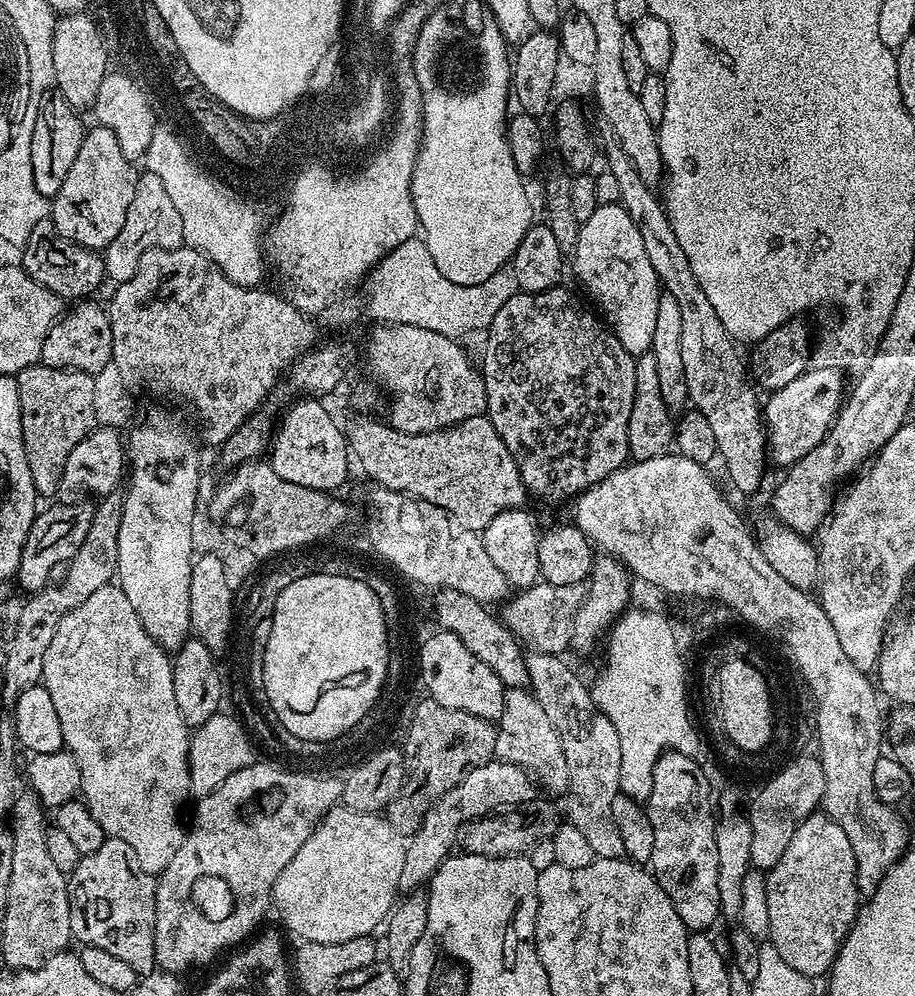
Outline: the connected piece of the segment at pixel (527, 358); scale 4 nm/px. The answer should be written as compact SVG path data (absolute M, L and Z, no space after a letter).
M557 286L535 294L520 292L514 298L510 298L510 302L506 302L506 306L498 310L498 314L494 314L494 322L490 322L486 335L483 337L485 340L482 375L486 390L486 415L488 421L494 426L494 430L498 430L502 442L506 442L506 450L510 450L514 458L520 471L520 480L529 497L537 496L540 500L566 499L565 501L575 498L590 486L602 482L602 478L614 474L614 470L623 468L629 459L628 427L630 426L630 406L634 406L636 357L628 353L626 346L622 346L622 342L618 342L616 335L602 323L601 317L595 311L592 312L587 312L578 301L572 300L571 294L564 289L564 286Z

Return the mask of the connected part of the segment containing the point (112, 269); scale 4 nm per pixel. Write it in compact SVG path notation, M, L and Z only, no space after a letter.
M144 170L139 173L134 190L134 199L130 201L130 210L126 210L126 222L122 222L122 230L118 230L118 238L103 249L104 274L113 285L134 278L134 270L138 270L138 262L142 262L142 254L155 248L170 250L184 244L182 234L182 218L178 209L170 199L170 193L158 174Z

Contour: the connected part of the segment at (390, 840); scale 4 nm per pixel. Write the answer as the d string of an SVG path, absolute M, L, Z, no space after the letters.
M343 806L331 808L320 820L320 825L310 834L310 838L306 838L306 842L302 842L302 850L298 850L298 854L294 854L294 858L290 858L290 862L286 862L286 870L282 870L282 874L278 874L278 878L272 887L272 904L274 912L284 919L284 924L299 939L304 942L322 942L329 944L330 942L350 942L350 938L362 938L363 936L372 936L375 928L385 923L389 912L392 911L397 903L398 895L401 891L400 879L402 878L402 862L404 861L405 837L400 836L394 830L394 826L390 826L387 818L380 814L371 812L355 812Z

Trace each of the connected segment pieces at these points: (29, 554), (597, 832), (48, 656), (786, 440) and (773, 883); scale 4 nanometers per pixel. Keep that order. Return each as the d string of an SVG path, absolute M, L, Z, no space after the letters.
M56 504L53 508L37 511L36 521L30 526L30 534L26 534L26 542L22 546L22 558L18 562L15 583L25 588L25 593L40 592L47 588L53 579L52 571L56 567L67 565L69 560L78 554L78 546L86 539L90 531L90 522L94 522L95 507L88 504Z
M535 650L529 651L525 658L531 694L558 730L566 754L568 801L562 808L567 823L573 824L586 837L598 858L623 857L622 838L618 835L613 813L614 798L621 795L622 746L618 742L618 730L614 730L614 722L600 712L589 685L580 681L579 674L564 659L563 655L551 656Z
M115 583L102 586L102 590L94 590L82 606L70 610L62 622L58 622L58 630L54 630L54 638L47 646L45 657L42 658L42 672L40 679L42 686L50 694L54 702L54 711L58 714L58 722L62 724L62 738L64 748L71 752L72 757L78 762L82 770L82 786L80 787L82 799L87 804L90 814L98 818L98 826L102 826L105 837L113 836L122 838L130 850L134 850L134 858L138 866L149 874L159 874L170 866L170 858L178 854L178 846L182 846L186 835L186 824L180 821L180 811L184 808L184 799L189 799L192 783L190 782L190 770L188 769L188 742L190 729L188 723L178 714L178 701L174 698L174 678L172 677L172 656L159 648L146 634L134 606L130 606L126 594Z
M809 367L790 386L782 386L767 397L762 408L762 419L766 425L766 440L770 445L770 460L783 466L796 464L810 450L814 450L826 438L844 406L846 386L845 373L839 368Z
M817 810L794 830L786 854L766 876L766 898L770 905L768 940L798 974L827 977L842 942L852 929L858 911L856 863L850 838L834 822Z

